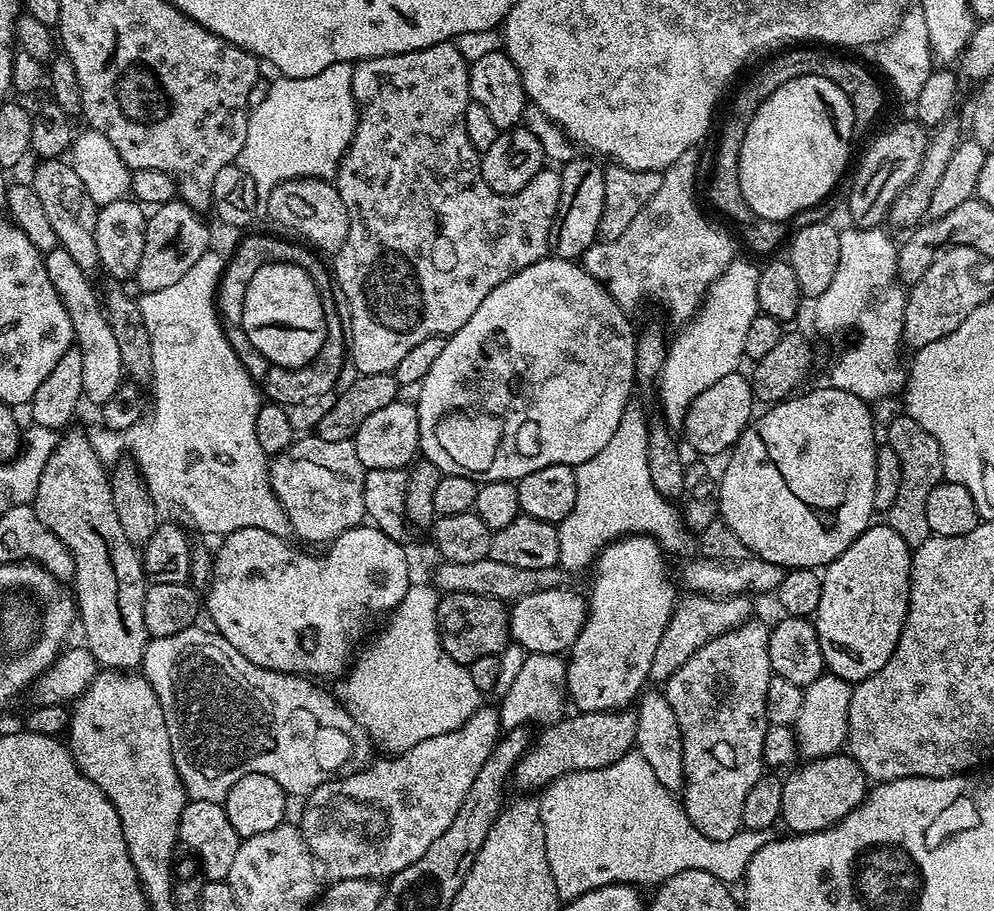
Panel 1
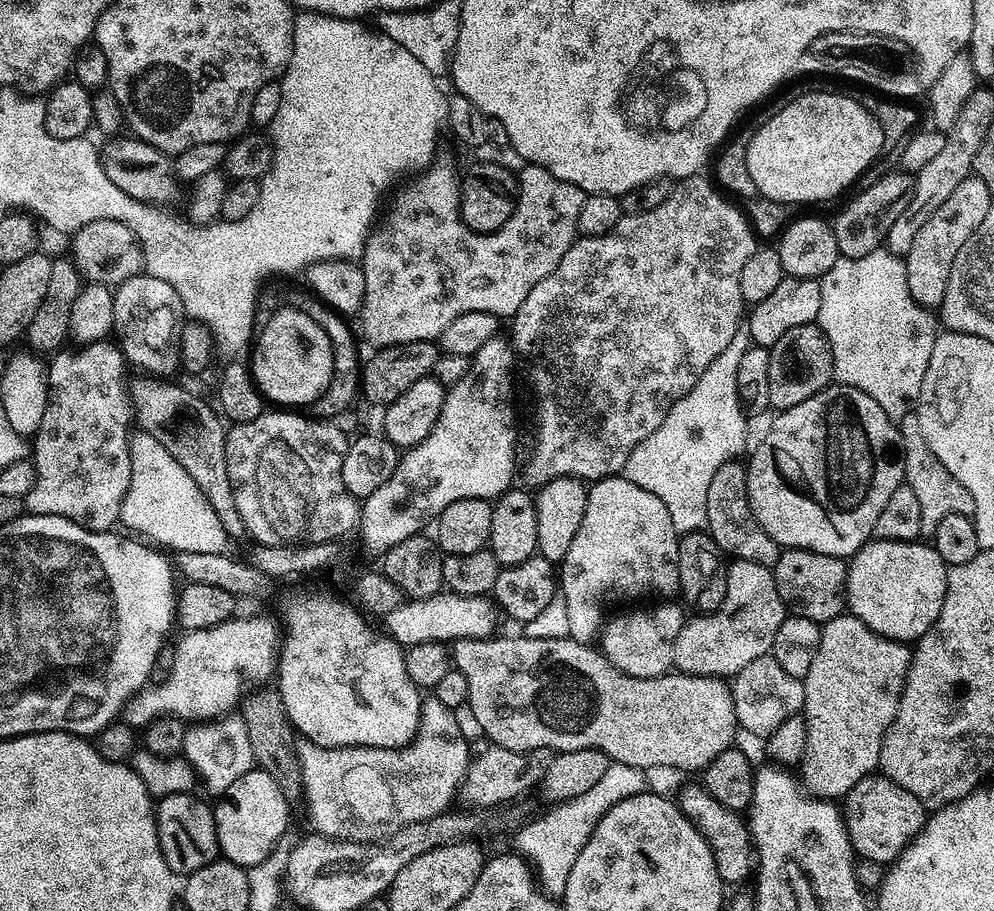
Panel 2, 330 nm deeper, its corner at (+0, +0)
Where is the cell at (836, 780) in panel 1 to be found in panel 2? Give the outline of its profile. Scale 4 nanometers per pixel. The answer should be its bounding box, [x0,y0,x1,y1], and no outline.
[842,774,926,866]

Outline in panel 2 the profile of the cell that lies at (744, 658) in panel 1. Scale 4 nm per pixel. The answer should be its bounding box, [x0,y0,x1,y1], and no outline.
[450,635,738,772]

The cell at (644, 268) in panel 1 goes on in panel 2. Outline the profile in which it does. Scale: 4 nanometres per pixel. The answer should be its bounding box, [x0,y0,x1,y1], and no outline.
[510,174,758,486]

